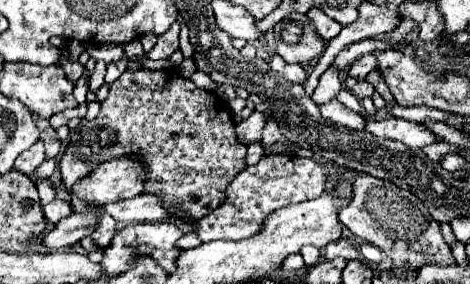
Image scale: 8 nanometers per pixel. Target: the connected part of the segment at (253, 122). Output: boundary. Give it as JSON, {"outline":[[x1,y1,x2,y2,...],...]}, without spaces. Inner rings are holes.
{"outline":[[253,111,253,115,245,121,241,121,235,129,237,137,241,143,251,143,251,141,261,141,261,131,263,131,263,125,265,125,265,115,259,113,259,111]]}

